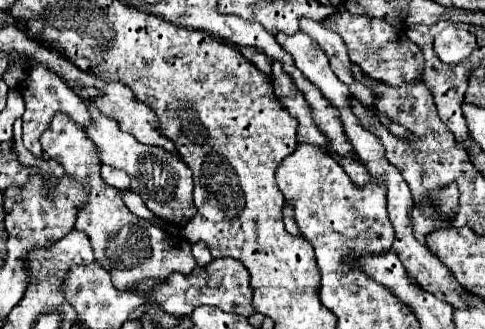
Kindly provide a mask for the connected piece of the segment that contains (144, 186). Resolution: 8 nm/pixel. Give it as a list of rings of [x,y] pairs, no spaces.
[[[67,82],[67,84],[73,88],[73,92],[77,96],[81,96],[81,100],[85,102],[85,106],[91,112],[91,124],[85,130],[87,130],[89,138],[101,150],[101,162],[129,172],[129,176],[133,178],[133,190],[143,198],[145,206],[155,216],[161,216],[171,224],[185,226],[185,222],[189,222],[197,212],[197,208],[193,204],[193,178],[191,178],[185,162],[181,162],[177,156],[173,156],[157,146],[141,144],[133,136],[121,132],[121,128],[117,126],[117,120],[101,114],[97,110],[97,106],[93,106],[93,98],[101,96],[101,92],[97,88],[93,88],[93,86],[87,88],[87,86],[81,86],[79,82]]]

